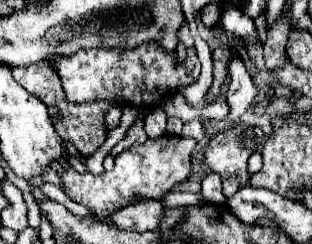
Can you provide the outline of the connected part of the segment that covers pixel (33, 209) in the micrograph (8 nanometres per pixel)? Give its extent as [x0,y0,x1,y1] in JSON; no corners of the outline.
[23,192,40,228]

